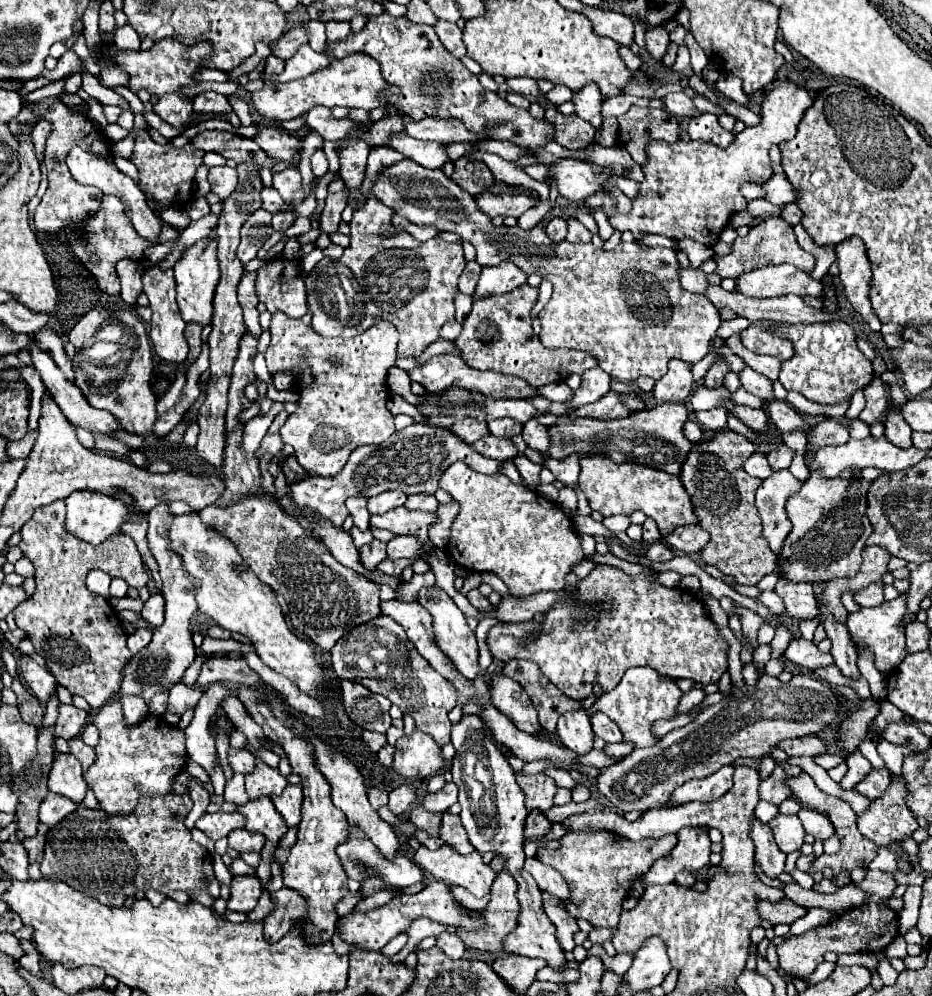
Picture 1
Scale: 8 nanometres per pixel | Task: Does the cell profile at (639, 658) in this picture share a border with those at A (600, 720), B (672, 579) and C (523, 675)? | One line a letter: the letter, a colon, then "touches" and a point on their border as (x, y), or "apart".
A: apart
B: touches (662, 583)
C: touches (545, 675)

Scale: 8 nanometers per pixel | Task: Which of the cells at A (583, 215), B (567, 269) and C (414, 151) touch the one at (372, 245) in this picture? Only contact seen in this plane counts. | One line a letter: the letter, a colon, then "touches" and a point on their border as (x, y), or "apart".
A: apart
B: touches (382, 202)
C: apart

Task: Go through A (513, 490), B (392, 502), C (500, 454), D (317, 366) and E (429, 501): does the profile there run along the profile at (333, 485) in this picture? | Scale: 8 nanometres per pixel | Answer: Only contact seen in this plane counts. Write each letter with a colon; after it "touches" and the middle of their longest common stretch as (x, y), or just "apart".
A: touches (468, 466)
B: touches (386, 491)
C: touches (484, 455)
D: touches (348, 457)
E: touches (421, 492)

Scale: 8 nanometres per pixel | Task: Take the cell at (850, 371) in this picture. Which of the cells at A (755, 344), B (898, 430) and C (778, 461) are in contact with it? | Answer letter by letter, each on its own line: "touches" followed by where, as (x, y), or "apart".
A: touches (782, 338)
B: apart
C: apart

